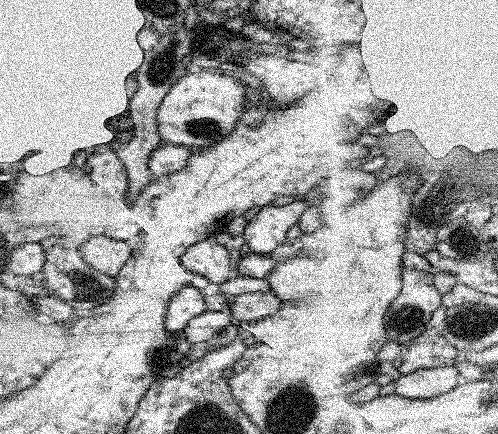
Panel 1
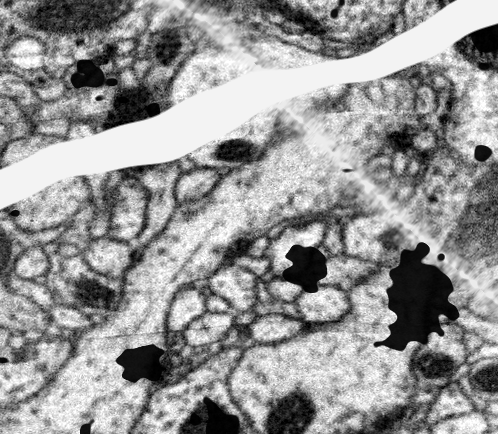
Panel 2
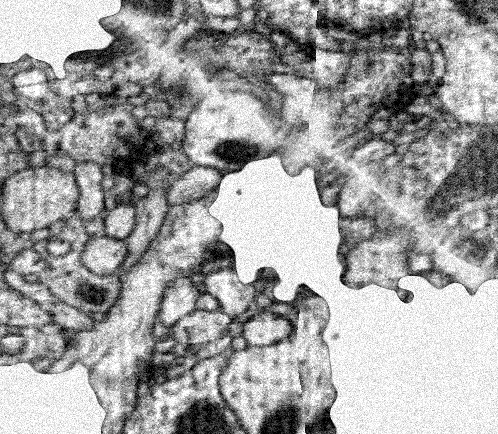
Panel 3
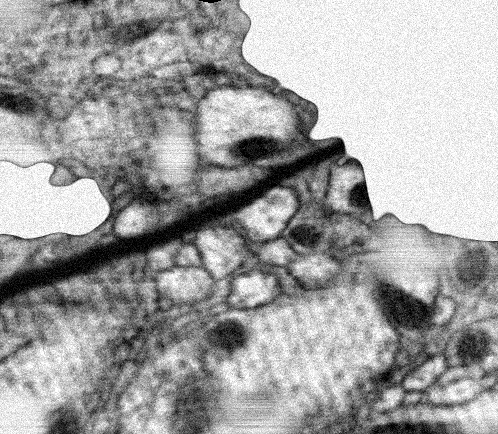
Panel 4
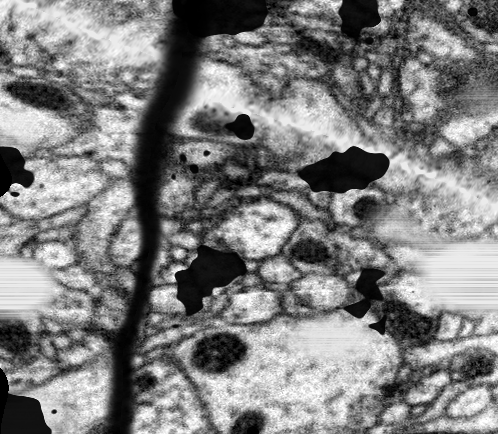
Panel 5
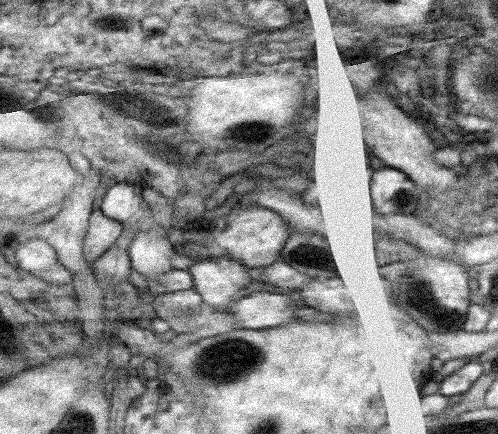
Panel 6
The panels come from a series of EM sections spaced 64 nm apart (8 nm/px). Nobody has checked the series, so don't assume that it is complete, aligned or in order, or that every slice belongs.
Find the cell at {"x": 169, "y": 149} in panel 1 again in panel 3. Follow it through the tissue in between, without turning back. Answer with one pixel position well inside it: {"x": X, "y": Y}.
{"x": 198, "y": 183}

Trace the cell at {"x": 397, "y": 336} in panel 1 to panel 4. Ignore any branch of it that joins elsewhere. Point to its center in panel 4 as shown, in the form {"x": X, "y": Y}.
{"x": 409, "y": 294}

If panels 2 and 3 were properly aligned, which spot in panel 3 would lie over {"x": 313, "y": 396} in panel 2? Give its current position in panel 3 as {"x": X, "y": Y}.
{"x": 308, "y": 365}

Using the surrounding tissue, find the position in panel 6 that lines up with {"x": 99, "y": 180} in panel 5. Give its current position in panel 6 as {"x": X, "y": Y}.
{"x": 69, "y": 171}

